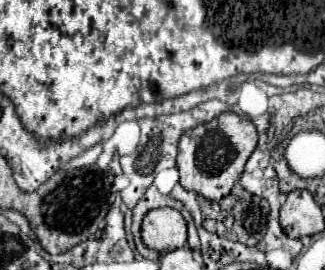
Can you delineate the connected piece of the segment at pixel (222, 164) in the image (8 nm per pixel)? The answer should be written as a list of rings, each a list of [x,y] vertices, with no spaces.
[[[224,111],[208,123],[188,129],[180,137],[176,167],[180,171],[180,185],[188,191],[202,195],[208,201],[220,201],[226,197],[234,183],[240,179],[244,165],[258,143],[258,131],[248,117]]]

